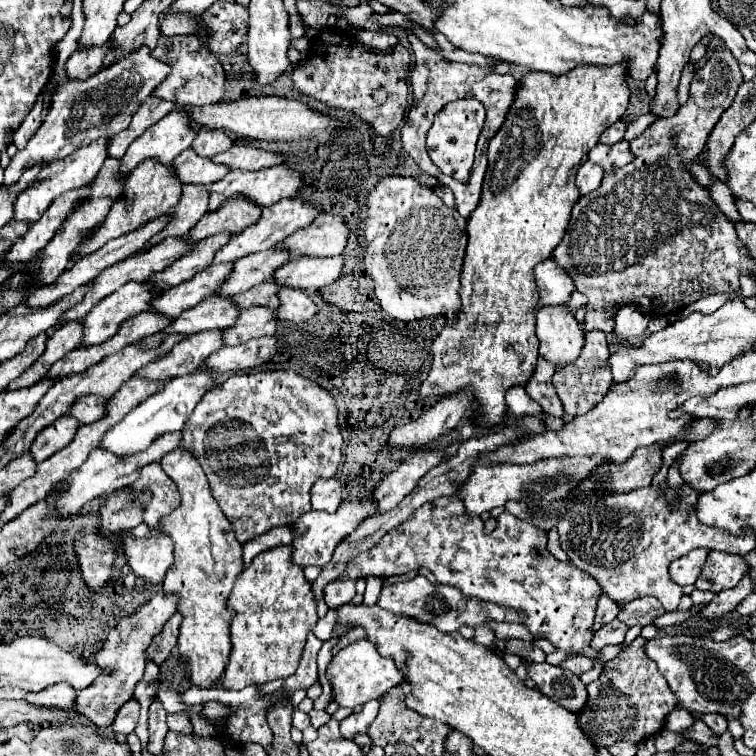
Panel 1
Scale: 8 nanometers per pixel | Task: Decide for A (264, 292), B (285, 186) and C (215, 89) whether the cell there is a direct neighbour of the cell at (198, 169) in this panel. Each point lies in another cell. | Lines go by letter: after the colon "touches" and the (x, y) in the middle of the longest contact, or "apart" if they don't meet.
A: apart
B: touches (218, 179)
C: apart

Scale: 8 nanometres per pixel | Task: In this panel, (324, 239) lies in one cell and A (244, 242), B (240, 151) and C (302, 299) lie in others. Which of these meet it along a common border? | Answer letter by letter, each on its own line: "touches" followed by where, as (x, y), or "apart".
A: touches (298, 229)
B: apart
C: apart

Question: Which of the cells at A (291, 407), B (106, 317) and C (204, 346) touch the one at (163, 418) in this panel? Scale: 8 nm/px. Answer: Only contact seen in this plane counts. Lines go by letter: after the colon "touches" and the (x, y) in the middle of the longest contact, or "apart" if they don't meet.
A: touches (196, 405)
B: apart
C: touches (182, 375)

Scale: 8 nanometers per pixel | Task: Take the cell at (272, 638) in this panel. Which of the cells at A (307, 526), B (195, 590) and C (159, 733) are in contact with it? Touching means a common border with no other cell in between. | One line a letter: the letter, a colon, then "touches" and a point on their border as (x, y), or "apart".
A: touches (291, 560)
B: touches (230, 627)
C: apart

